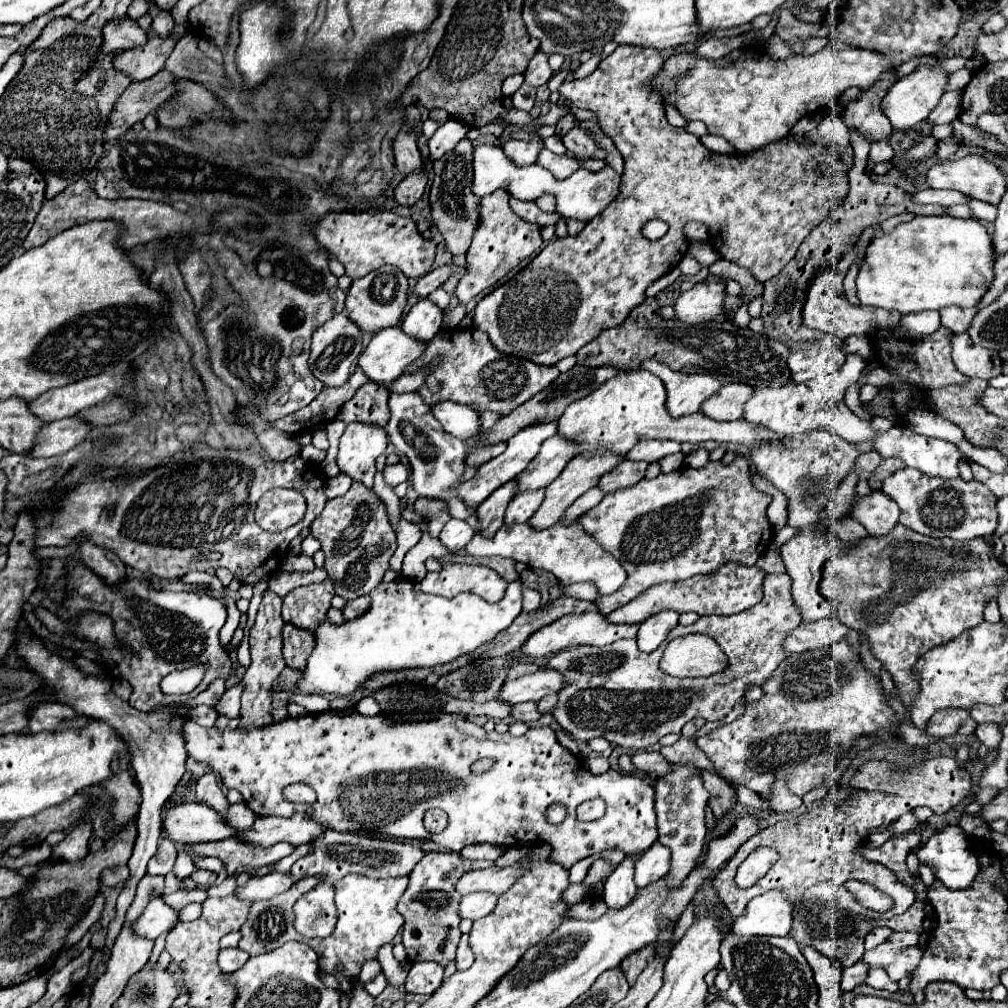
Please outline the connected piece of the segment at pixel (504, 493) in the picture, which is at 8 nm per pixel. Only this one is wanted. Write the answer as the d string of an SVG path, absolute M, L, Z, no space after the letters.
M514 481L504 483L502 487L498 487L478 509L476 509L476 517L480 521L480 527L476 529L476 533L492 539L496 535L496 531L504 525L504 511L506 505L510 503L510 499L514 497L516 487Z

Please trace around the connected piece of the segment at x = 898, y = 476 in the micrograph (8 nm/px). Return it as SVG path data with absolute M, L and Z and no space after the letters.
M904 467L892 473L882 483L882 491L894 499L900 507L900 523L916 533L930 537L950 537L950 539L974 539L988 537L994 533L998 525L996 503L998 497L976 479L942 479L942 477L926 477L924 473Z

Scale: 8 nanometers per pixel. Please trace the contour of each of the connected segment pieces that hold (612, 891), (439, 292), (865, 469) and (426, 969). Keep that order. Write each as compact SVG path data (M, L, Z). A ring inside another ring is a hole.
M626 857L616 871L606 879L602 901L608 909L622 909L636 897L638 887L634 885L634 857Z
M438 287L436 291L432 291L432 293L428 295L428 299L430 299L434 305L438 305L440 309L446 309L448 303L450 303L450 295L448 295L442 287Z
M876 451L860 453L860 455L856 457L854 467L852 467L852 471L850 471L850 473L856 473L860 481L862 481L862 479L870 479L872 471L880 465L880 461L882 461L882 457L880 457L880 455L876 455Z
M422 961L422 963L412 963L408 971L408 981L406 981L406 991L408 993L426 993L432 995L440 983L442 983L444 967L432 961Z

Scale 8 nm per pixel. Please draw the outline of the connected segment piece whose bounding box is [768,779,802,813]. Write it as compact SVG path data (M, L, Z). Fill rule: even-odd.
M778 779L772 787L772 797L770 801L770 811L772 813L784 813L784 811L794 811L798 809L802 803L798 803L798 797L794 793L790 793L786 789L784 779Z

